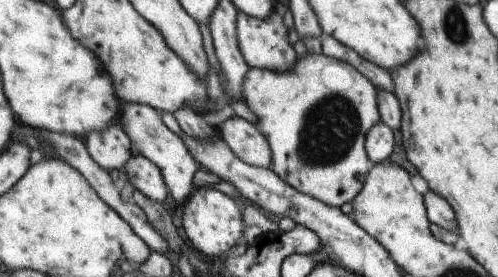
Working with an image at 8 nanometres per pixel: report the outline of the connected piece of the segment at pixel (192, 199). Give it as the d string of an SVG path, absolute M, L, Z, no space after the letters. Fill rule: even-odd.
M196 187L189 194L189 198L183 202L181 215L183 234L194 251L201 252L203 256L209 256L209 258L219 258L242 236L244 223L240 211L240 205L237 205L229 196L214 188Z

